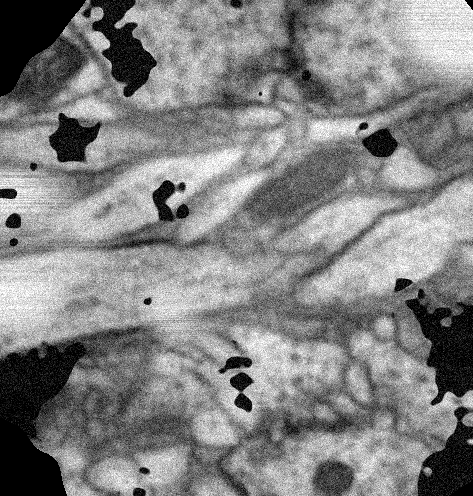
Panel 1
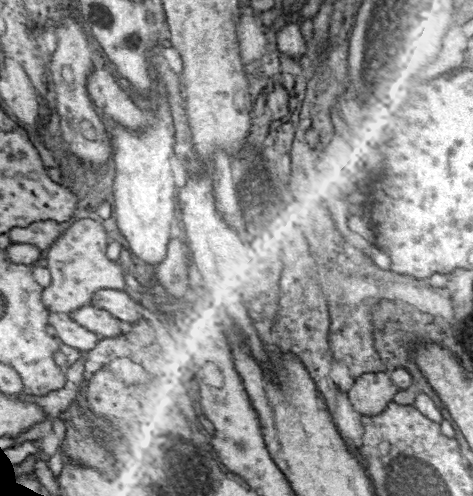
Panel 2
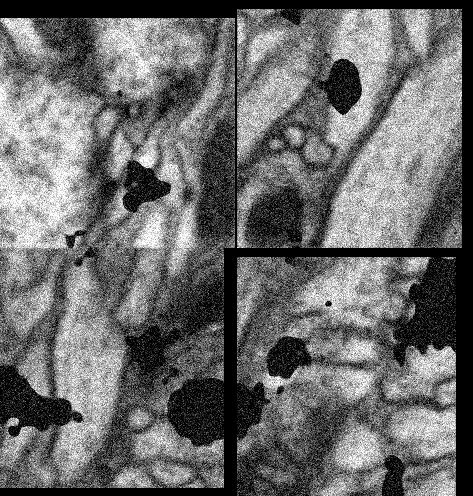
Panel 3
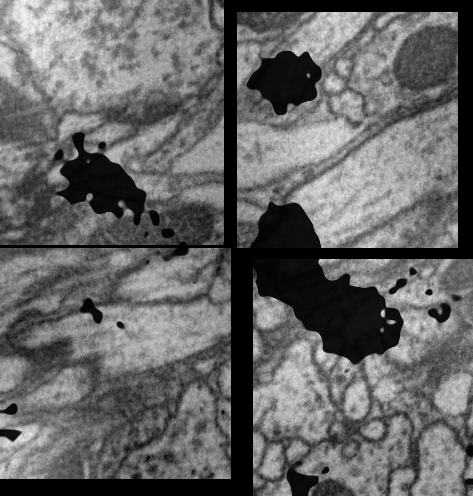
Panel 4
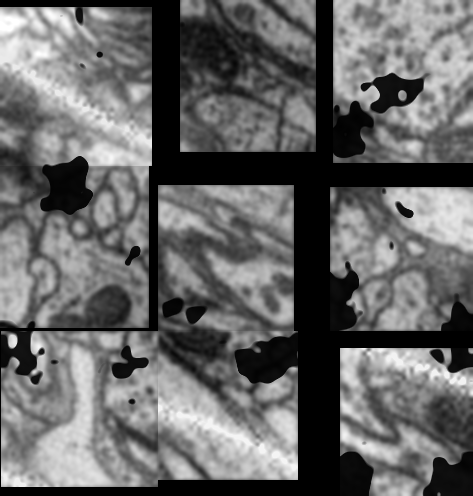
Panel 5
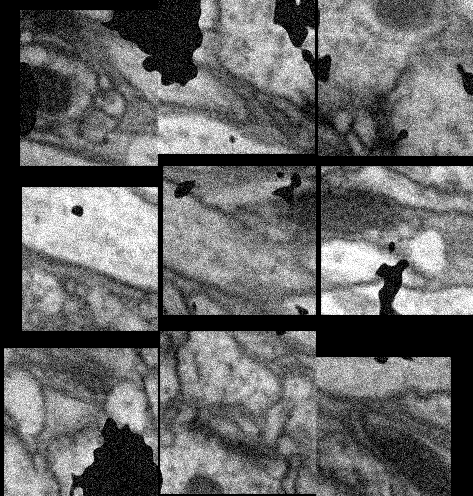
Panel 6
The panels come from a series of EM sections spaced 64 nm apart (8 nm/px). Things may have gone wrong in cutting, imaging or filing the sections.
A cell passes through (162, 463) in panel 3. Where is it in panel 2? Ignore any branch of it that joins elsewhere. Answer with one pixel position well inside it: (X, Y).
(44, 234)

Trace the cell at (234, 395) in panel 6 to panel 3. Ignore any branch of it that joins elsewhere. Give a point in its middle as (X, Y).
(358, 293)

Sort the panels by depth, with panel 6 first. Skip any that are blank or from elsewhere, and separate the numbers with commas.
6, 1, 3, 4, 5, 2

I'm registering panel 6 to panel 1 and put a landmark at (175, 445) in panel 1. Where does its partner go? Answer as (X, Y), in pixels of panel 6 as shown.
(85, 401)

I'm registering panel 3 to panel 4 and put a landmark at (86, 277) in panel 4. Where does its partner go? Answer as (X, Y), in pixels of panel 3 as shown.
(23, 342)

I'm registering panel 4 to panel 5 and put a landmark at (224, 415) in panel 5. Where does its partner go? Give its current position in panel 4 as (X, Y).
(387, 140)

